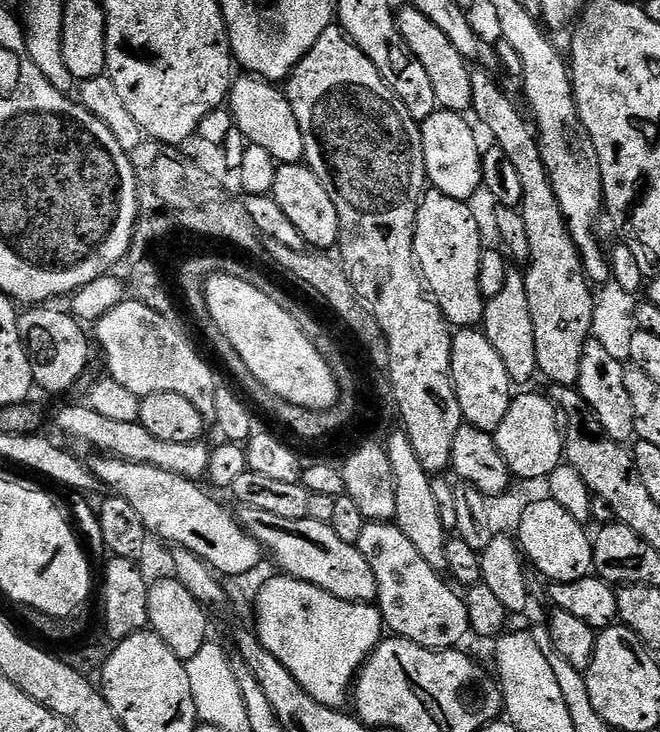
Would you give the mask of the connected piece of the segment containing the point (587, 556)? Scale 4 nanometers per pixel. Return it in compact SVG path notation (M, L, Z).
M550 499L526 506L518 531L518 544L526 557L545 576L548 582L570 583L582 579L593 571L592 540L584 533L585 525L576 521L558 504Z

